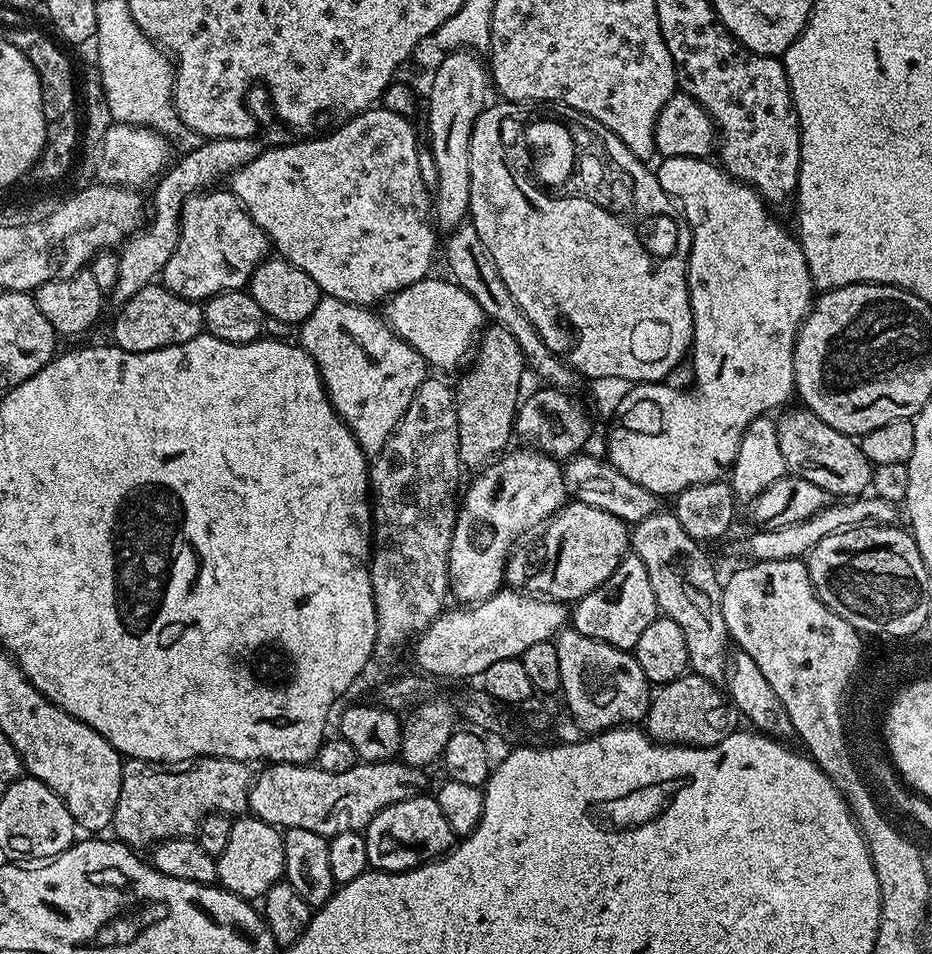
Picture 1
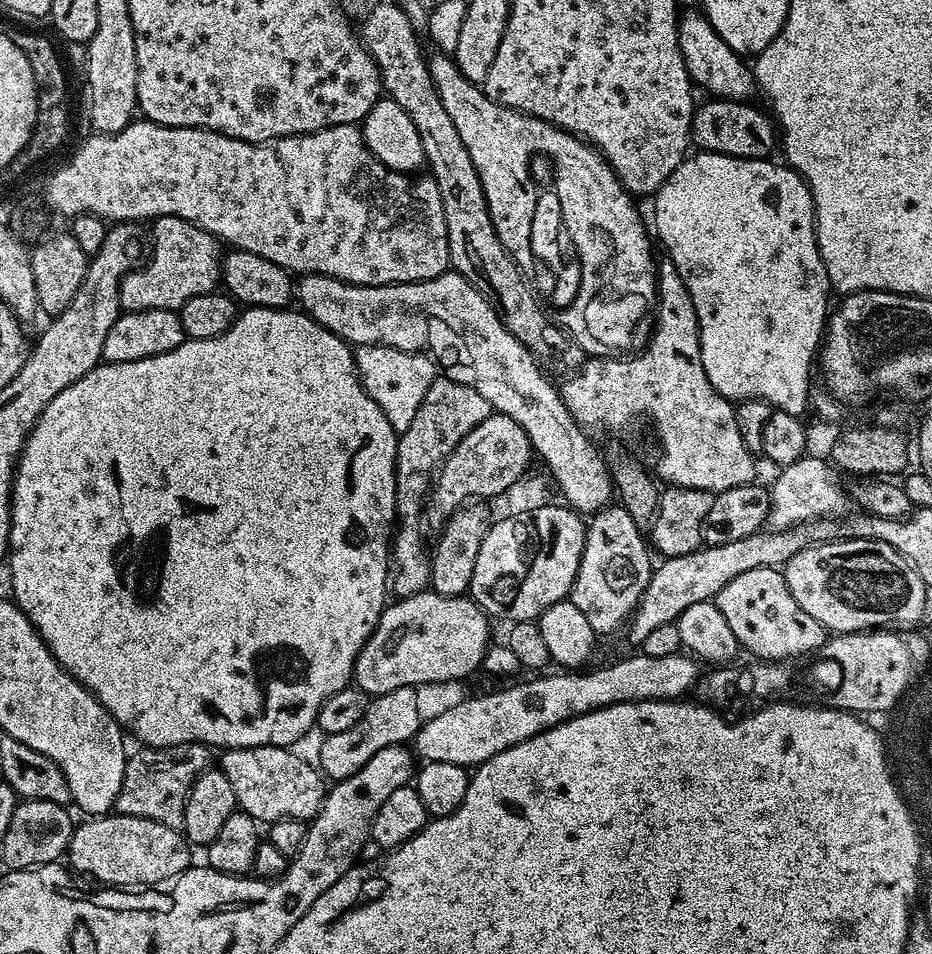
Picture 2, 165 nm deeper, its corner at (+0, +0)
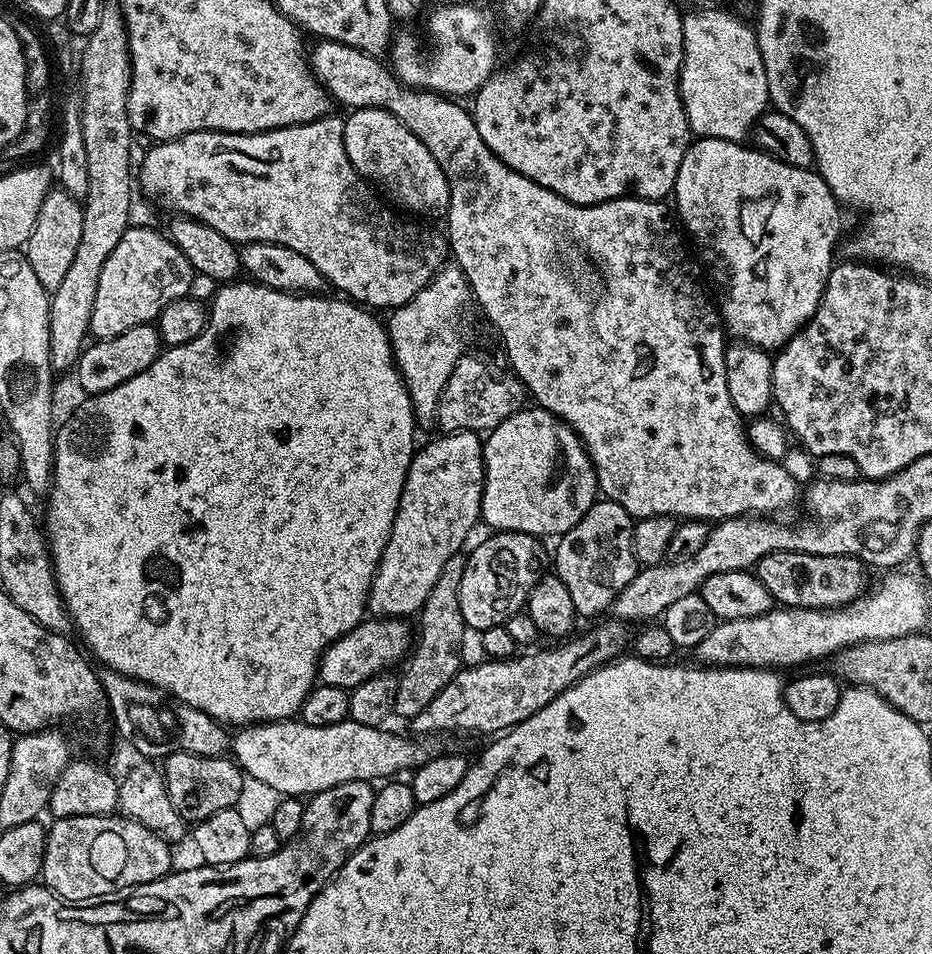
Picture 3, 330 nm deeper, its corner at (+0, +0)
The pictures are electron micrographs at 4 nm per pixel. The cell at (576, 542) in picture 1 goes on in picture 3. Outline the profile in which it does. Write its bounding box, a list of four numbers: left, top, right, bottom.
[460,532,544,630]

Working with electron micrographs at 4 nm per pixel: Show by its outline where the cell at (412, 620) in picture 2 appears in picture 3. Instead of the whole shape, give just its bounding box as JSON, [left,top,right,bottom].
[318,618,410,689]

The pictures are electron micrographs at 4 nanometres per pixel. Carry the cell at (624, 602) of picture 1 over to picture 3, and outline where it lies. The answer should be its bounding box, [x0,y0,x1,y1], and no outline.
[554,498,638,617]

